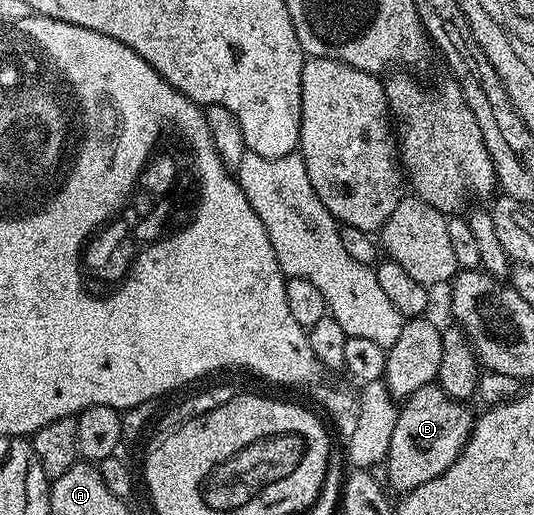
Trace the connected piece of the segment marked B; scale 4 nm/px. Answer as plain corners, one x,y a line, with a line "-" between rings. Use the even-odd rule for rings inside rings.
438,384
421,388
398,407
396,427
393,428
392,440
385,459
385,467
387,466
385,482
391,490
393,488
399,490
398,492
406,492
421,484
429,484
429,480
441,476
441,472
445,472
457,461
471,438
473,414
470,414
466,408
462,401
450,398

